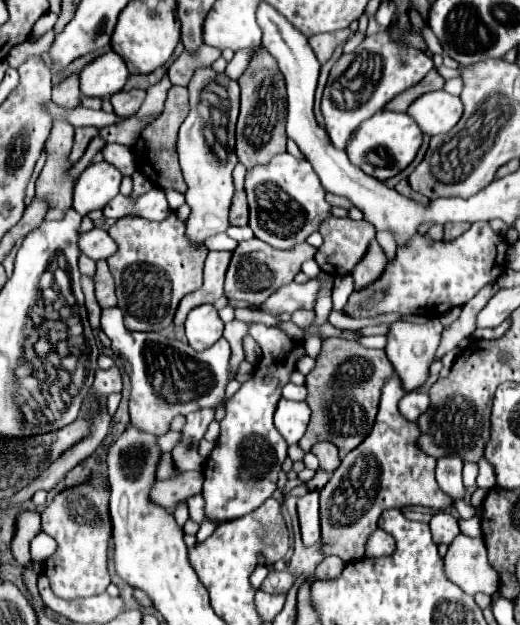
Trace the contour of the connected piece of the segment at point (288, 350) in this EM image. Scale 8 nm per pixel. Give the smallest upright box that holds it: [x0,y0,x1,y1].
[203,323,307,523]

